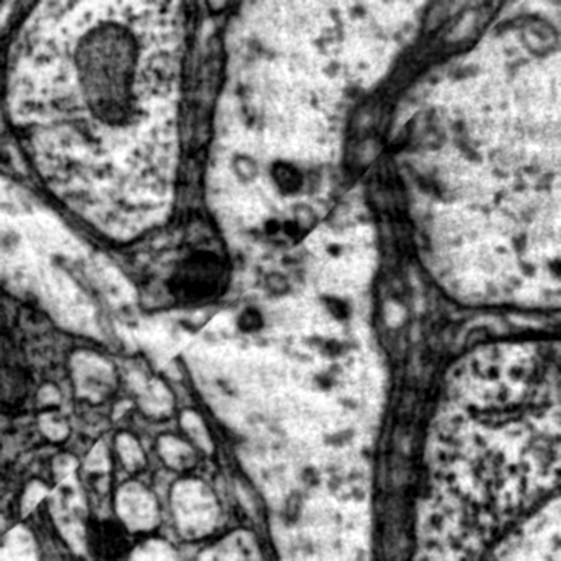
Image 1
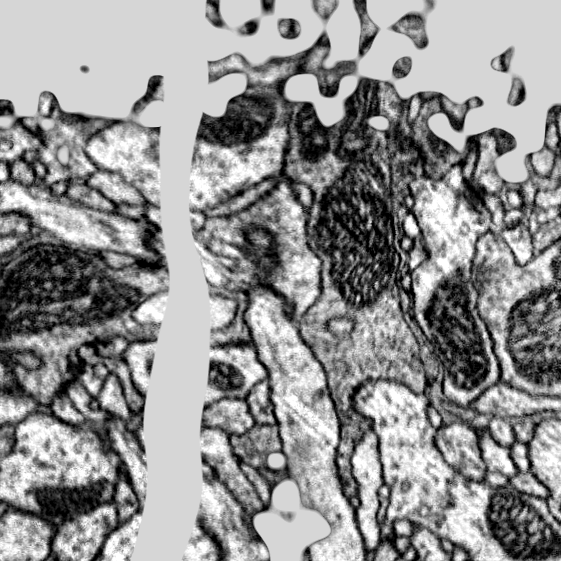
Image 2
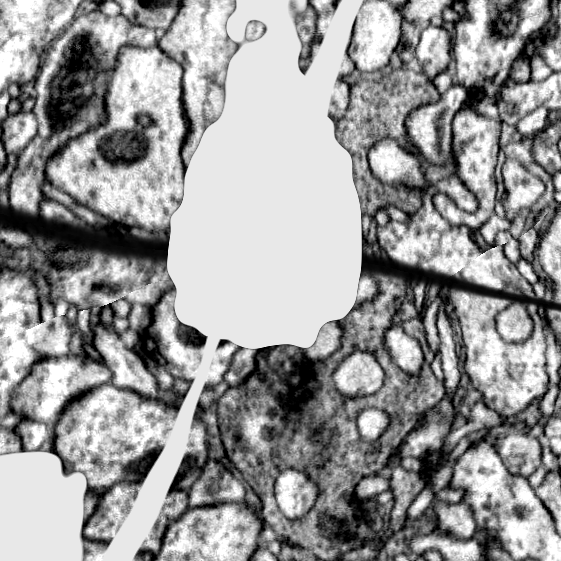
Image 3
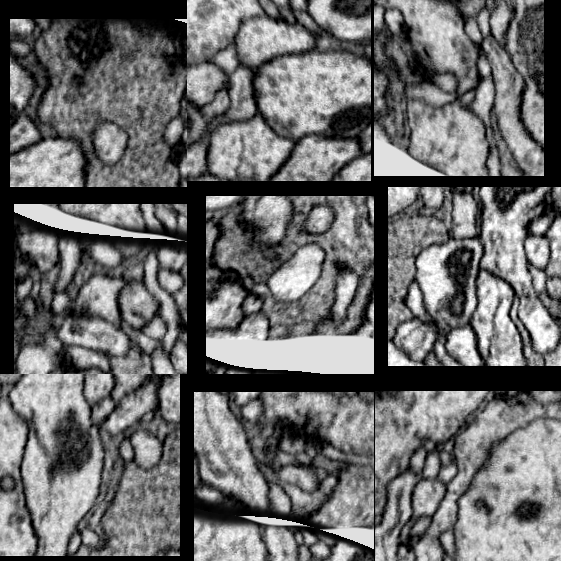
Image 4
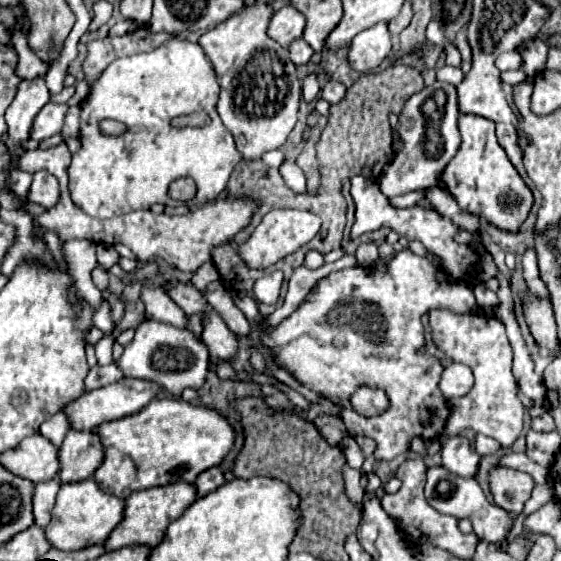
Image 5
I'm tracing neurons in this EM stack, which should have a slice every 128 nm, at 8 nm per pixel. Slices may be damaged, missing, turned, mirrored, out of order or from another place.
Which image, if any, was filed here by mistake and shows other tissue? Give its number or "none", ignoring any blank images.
1

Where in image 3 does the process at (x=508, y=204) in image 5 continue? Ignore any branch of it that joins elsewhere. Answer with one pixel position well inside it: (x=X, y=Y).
(x=477, y=143)

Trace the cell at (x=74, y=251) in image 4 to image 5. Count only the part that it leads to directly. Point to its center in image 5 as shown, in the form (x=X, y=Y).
(x=416, y=518)

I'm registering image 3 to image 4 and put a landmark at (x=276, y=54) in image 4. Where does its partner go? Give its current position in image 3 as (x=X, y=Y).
(x=95, y=395)

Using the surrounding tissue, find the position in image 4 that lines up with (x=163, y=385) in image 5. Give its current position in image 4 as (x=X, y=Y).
(x=342, y=29)

